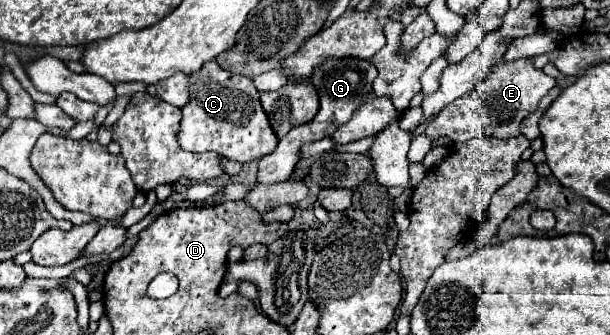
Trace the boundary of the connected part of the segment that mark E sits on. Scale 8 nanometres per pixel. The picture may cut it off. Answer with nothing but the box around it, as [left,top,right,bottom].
[426,58,556,142]

